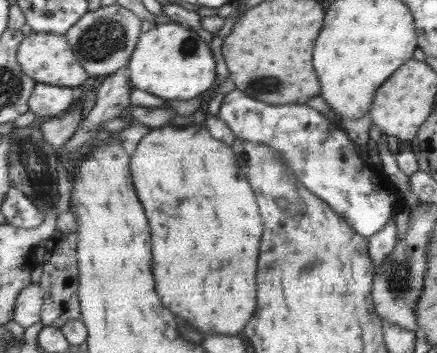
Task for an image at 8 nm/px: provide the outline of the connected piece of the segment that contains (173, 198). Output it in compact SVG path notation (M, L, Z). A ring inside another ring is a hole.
M180 123L151 129L144 135L136 146L131 160L132 181L135 182L136 194L143 206L148 206L148 218L152 218L152 256L154 256L154 278L156 278L156 290L160 290L160 298L164 298L164 306L172 310L178 318L188 320L190 326L194 326L204 336L216 334L228 334L236 336L248 320L256 312L256 268L258 268L258 254L260 254L260 236L262 236L262 218L258 214L256 196L244 178L242 170L234 164L234 152L224 142L210 136L210 132L204 125L196 123L184 125Z

